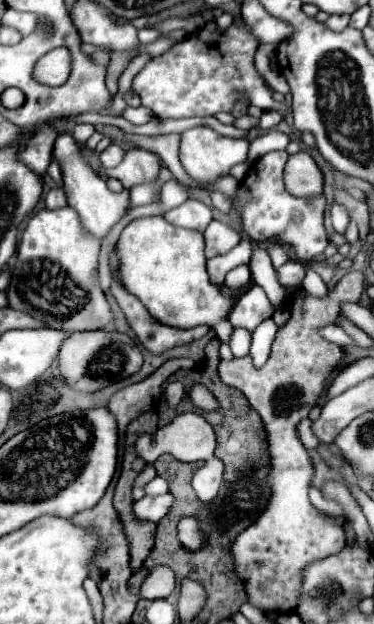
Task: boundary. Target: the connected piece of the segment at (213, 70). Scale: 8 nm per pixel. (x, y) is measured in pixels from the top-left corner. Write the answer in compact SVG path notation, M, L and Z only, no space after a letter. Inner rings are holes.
M235 21L227 31L217 29L209 33L201 29L181 43L175 43L167 53L149 59L135 75L133 89L139 93L141 103L157 117L211 117L219 111L231 111L241 93L251 99L251 105L267 111L273 107L273 97L253 65L257 47L259 41L243 21Z

